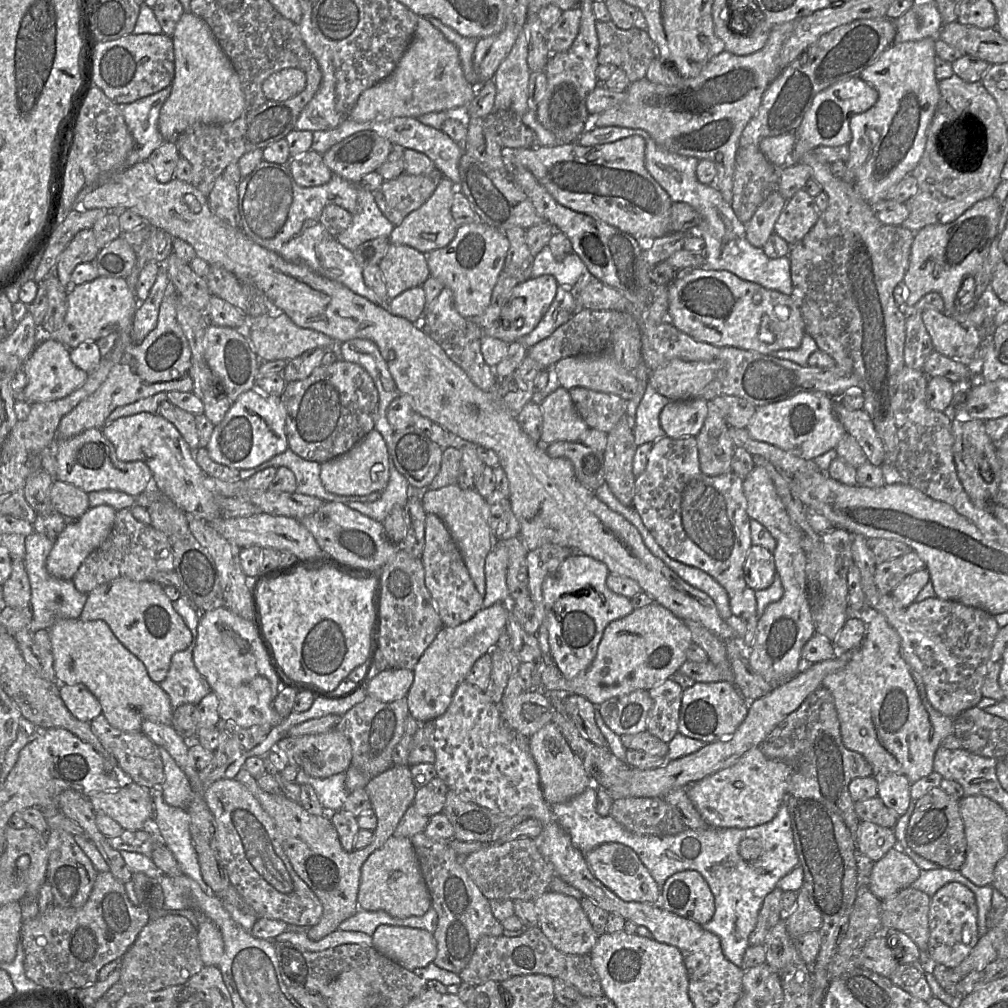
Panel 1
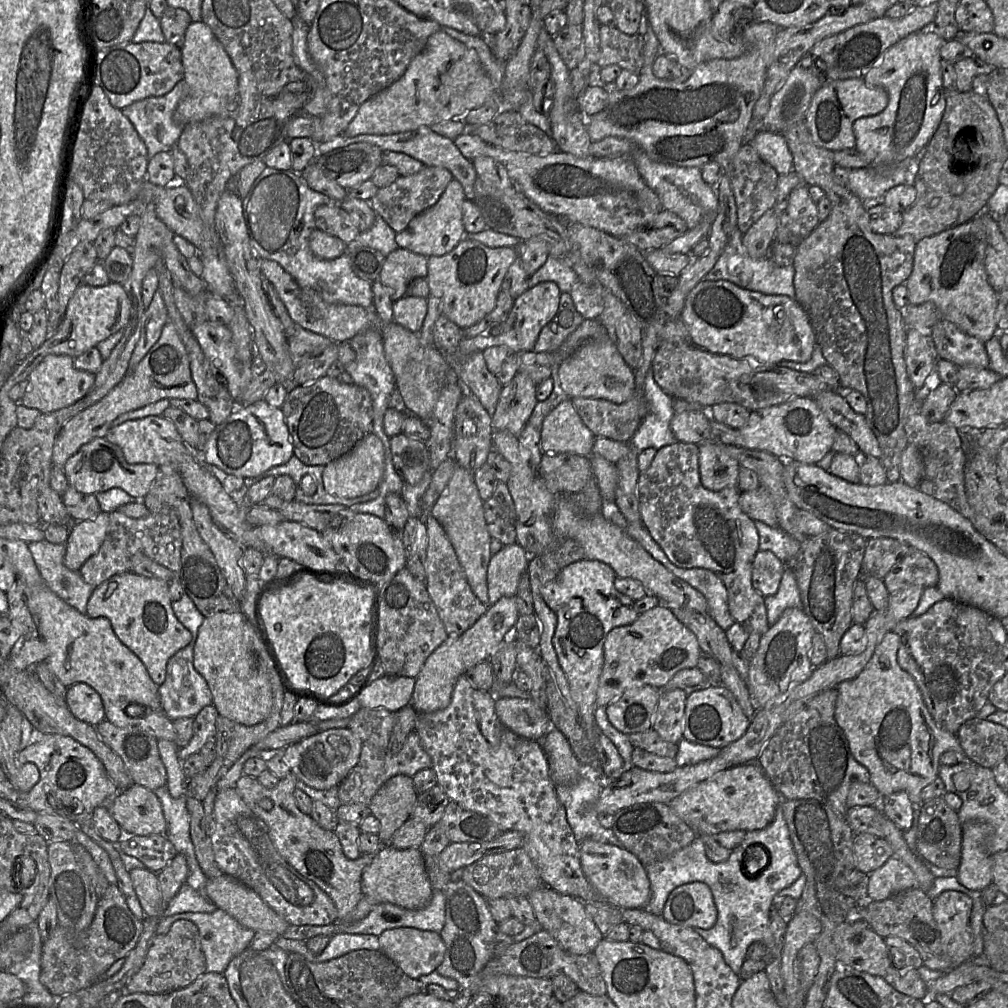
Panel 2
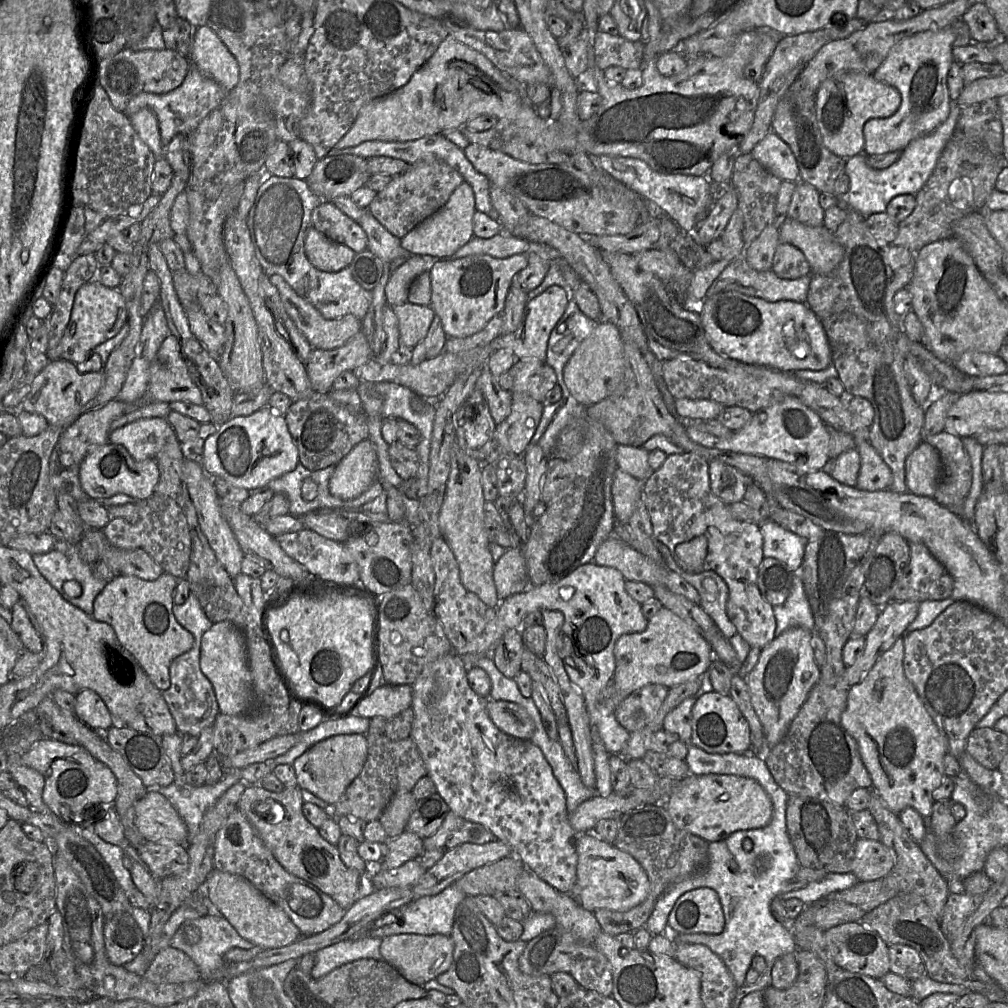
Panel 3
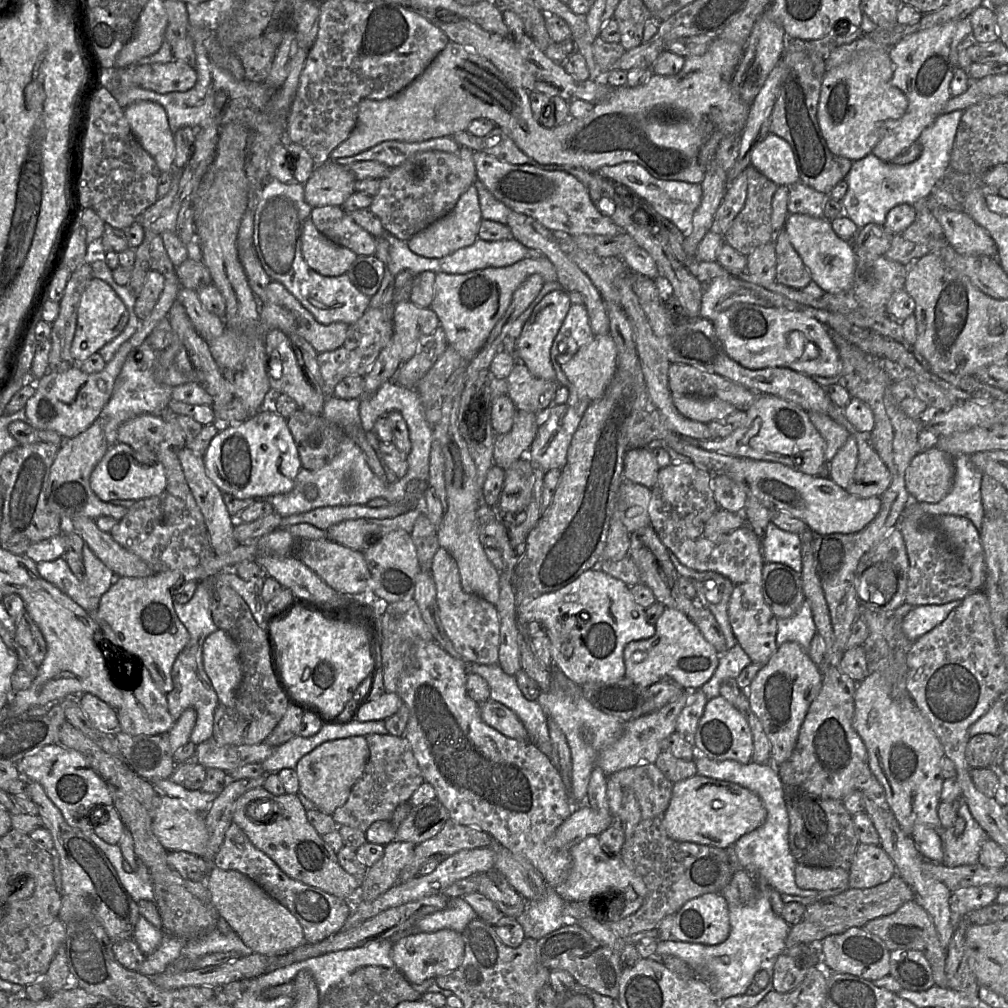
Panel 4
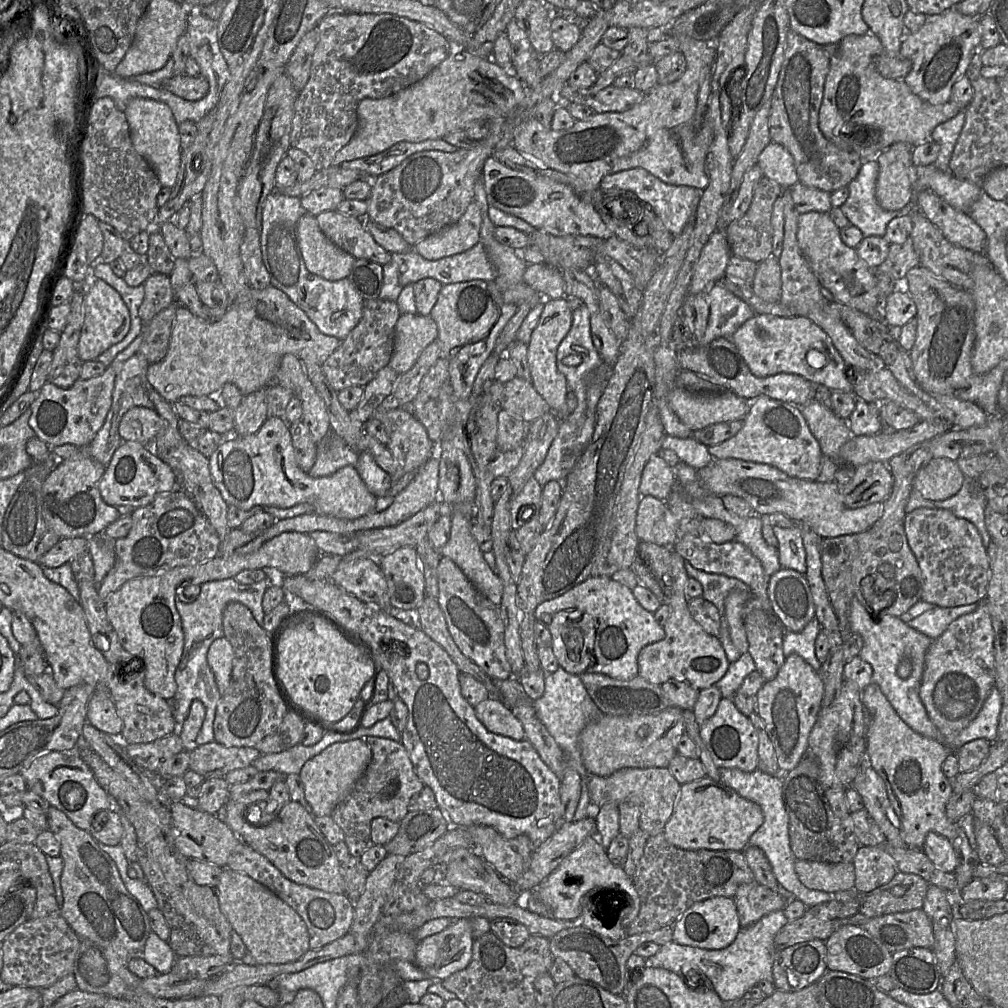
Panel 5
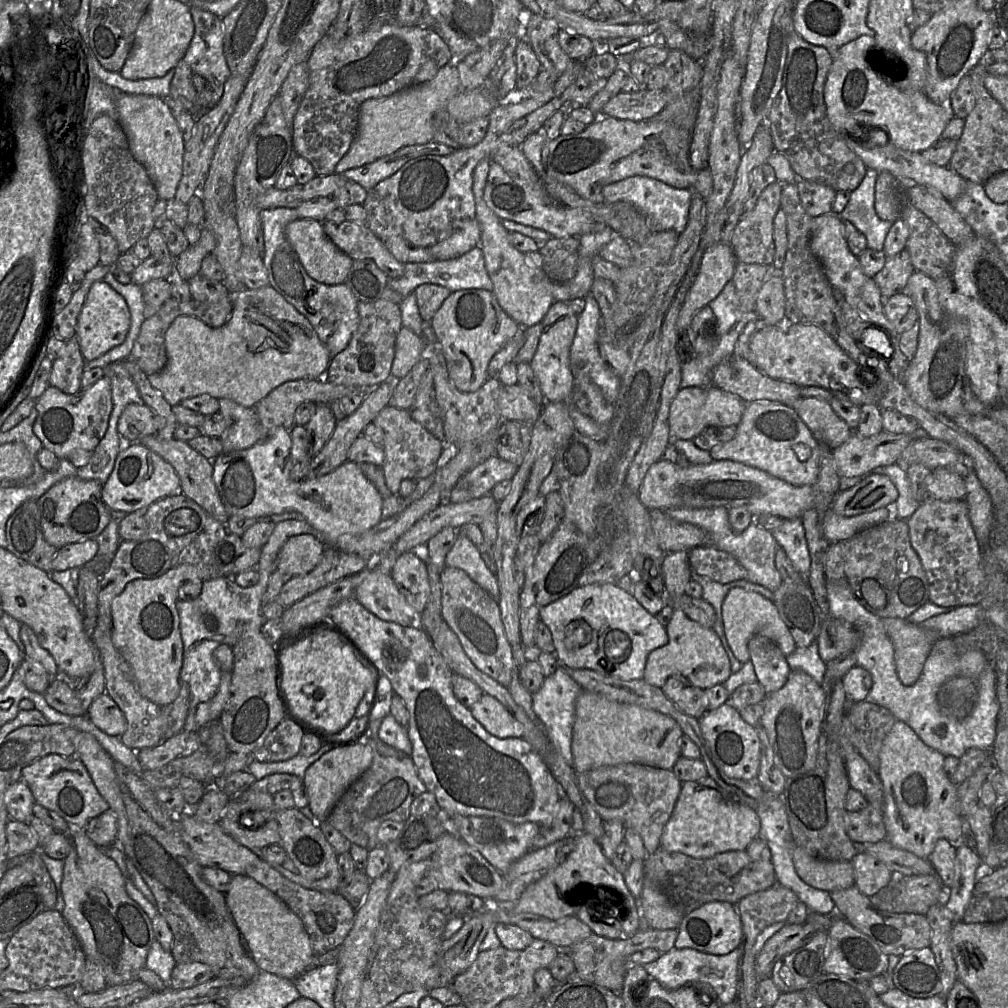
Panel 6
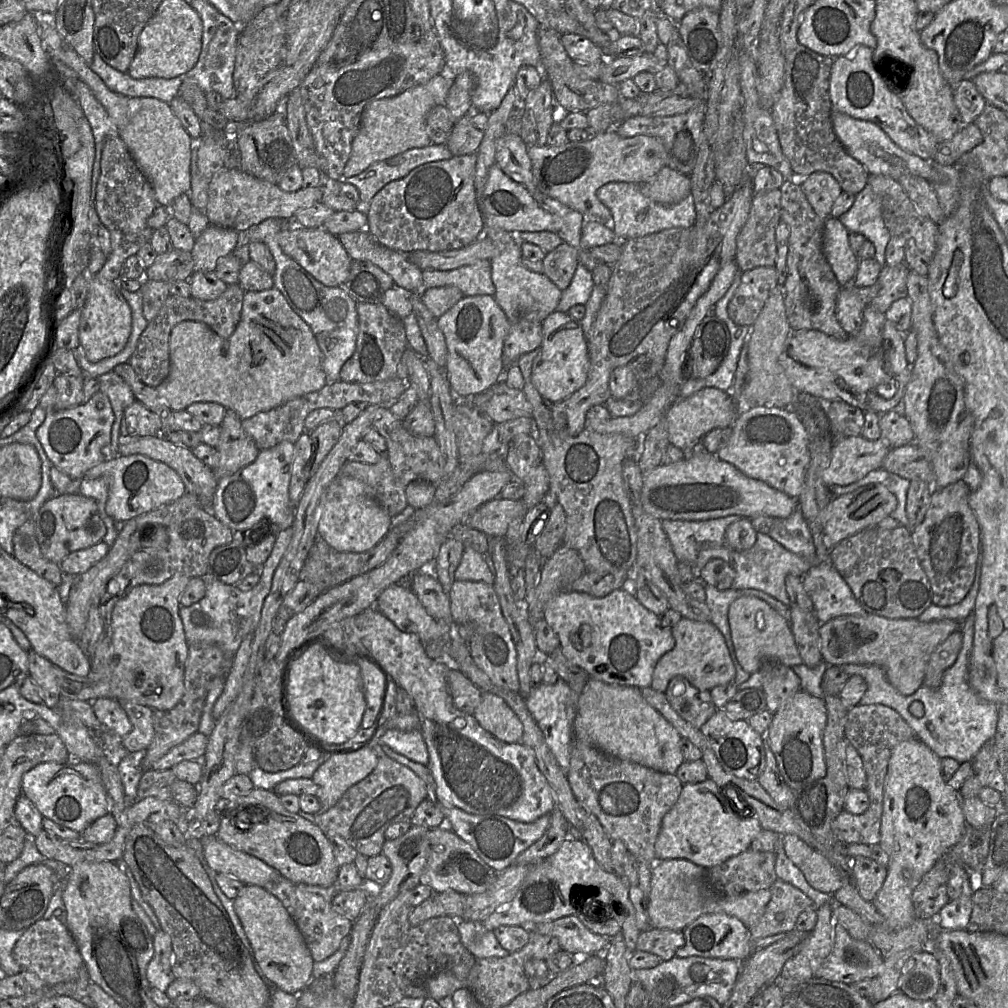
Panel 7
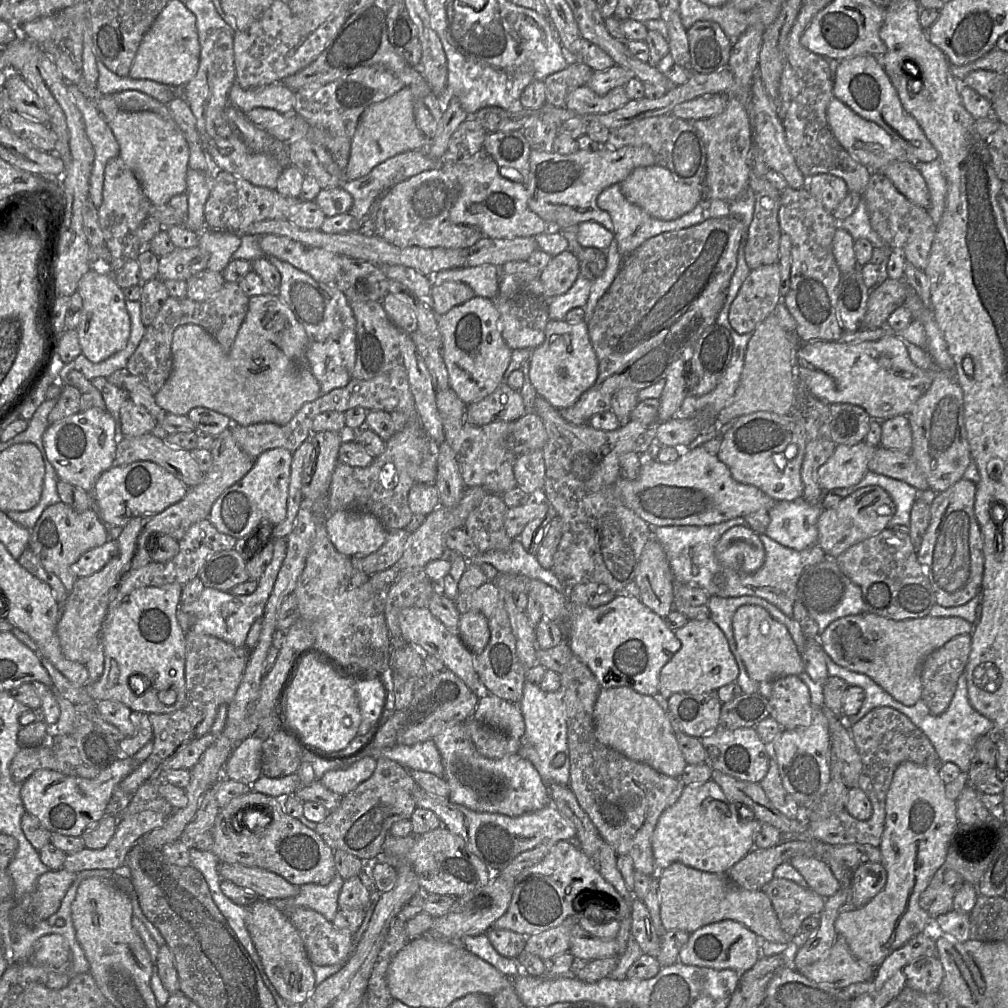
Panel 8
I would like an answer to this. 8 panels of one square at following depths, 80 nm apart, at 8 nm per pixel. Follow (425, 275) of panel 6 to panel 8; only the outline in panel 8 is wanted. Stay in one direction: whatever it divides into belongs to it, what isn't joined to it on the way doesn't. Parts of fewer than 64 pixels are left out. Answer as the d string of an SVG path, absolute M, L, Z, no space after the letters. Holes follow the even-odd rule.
M492 264L442 270L428 277L431 285L461 282L472 288L476 296L495 299L499 291L500 269Z

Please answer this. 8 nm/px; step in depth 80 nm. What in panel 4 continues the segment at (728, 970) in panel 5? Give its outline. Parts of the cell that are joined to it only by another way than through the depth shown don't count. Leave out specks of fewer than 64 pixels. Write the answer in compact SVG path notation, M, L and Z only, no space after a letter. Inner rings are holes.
M730 884L728 886L726 886L721 891L721 894L723 897L725 897L725 899L727 900L728 905L729 905L729 921L730 921L731 928L730 928L729 937L727 938L726 941L724 941L723 943L718 944L718 945L709 946L709 945L704 945L704 944L689 943L689 942L682 942L682 941L675 940L671 937L671 927L673 925L675 916L668 915L661 921L661 923L659 924L659 926L657 928L658 940L666 940L666 941L658 941L658 946L657 946L655 955L653 956L653 958L659 959L659 960L664 959L665 957L678 957L678 958L680 958L682 961L684 961L686 964L688 964L695 972L697 972L698 974L701 974L704 978L706 978L707 983L710 985L712 991L715 993L715 995L718 997L718 999L720 1001L725 1000L731 996L746 994L747 989L750 986L750 984L752 983L755 974L760 970L766 971L767 975L769 973L770 979L768 978L768 981L773 981L773 967L774 967L774 964L778 958L778 956L781 955L788 948L787 936L788 936L790 926L791 926L783 919L783 917L781 915L778 915L773 911L769 899L765 895L763 895L759 892L759 887L758 887L758 898L756 899L754 904L741 903L741 901L738 898L737 889L731 887Z

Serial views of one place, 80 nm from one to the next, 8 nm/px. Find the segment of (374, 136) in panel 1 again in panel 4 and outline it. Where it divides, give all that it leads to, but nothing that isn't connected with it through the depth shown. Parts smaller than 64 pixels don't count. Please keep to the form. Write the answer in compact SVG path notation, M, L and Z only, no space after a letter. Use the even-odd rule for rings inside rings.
M329 160L315 166L312 175L304 184L304 199L312 208L341 207L355 192L356 182L347 166Z

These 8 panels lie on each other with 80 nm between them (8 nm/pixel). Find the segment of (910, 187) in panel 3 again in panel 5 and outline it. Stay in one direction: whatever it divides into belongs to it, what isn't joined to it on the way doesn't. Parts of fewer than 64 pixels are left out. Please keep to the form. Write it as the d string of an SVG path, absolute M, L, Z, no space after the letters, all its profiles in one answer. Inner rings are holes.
M961 110L953 118L934 128L932 141L940 146L939 155L933 164L936 168L943 171L948 170L948 164L964 122L965 110ZM877 160L863 162L857 176L849 183L849 195L840 207L863 237L884 236L889 221L900 213L886 211L878 204L875 197L878 173Z

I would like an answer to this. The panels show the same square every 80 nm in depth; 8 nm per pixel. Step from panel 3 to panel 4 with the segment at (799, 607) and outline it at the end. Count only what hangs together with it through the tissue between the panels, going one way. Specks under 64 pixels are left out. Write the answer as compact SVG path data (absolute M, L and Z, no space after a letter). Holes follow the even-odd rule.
M804 601L799 611L790 618L778 618L776 641L780 646L784 642L797 642L809 654L809 648L817 633L811 607Z

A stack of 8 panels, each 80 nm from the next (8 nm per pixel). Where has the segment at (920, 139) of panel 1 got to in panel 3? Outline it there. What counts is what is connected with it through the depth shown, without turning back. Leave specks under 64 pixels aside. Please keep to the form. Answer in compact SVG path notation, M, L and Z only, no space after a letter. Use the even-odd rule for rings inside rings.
M951 27L927 30L908 36L896 43L873 76L895 87L901 94L898 110L887 118L873 118L863 127L864 152L880 155L902 151L907 145L938 128L947 119L954 102L950 97L947 77L954 61L952 49L957 35Z

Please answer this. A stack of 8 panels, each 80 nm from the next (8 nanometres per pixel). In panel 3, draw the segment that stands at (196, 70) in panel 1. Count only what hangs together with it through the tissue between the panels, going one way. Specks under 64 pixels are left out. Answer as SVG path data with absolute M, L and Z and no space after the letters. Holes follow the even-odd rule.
M207 25L196 28L189 60L201 73L226 91L239 82L239 65L229 49Z

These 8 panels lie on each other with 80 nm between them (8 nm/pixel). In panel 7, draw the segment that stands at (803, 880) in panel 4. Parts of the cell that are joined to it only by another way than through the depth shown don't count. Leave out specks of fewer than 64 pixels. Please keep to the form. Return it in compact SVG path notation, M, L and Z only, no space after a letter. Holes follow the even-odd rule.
M794 834L783 835L788 858L801 870L814 889L833 895L843 885L837 868L822 854Z

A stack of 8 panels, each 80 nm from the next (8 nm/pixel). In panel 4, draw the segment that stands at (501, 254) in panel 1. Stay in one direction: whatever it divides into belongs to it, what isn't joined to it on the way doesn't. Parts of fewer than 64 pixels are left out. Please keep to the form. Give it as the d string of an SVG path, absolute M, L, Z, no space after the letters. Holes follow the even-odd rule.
M524 258L506 267L489 267L465 274L436 273L435 293L430 308L438 316L451 346L470 363L487 344L489 335L508 309L514 292L531 275L539 274L544 282L556 282L556 269L548 258Z

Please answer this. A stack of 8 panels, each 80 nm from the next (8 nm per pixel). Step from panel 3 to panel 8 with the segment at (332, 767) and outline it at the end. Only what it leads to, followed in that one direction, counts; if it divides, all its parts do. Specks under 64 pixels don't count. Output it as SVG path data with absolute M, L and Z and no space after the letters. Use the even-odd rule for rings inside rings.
M368 755L348 763L343 768L327 771L320 782L331 791L345 796L359 784L369 779L376 767L376 756Z

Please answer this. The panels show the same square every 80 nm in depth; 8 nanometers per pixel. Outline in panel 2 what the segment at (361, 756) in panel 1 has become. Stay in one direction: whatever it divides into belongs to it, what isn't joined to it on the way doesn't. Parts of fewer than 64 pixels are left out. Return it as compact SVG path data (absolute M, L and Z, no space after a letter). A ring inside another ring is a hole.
M361 707L350 718L347 728L358 736L363 743L370 743L378 749L388 750L395 721L396 713L383 708Z

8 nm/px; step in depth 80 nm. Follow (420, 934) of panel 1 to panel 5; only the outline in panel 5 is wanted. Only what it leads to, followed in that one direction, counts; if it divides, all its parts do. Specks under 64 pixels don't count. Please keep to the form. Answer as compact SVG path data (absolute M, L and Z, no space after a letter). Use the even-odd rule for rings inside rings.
M471 919L454 920L440 933L418 941L413 963L427 977L442 981L468 966L473 940Z

